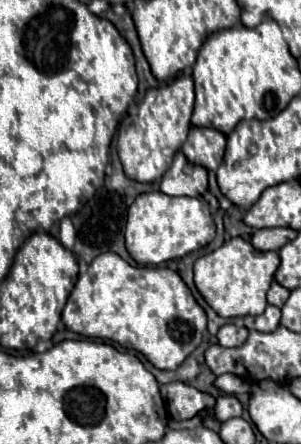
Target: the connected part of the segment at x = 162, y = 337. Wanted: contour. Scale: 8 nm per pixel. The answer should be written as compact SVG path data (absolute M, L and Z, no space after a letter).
M98 255L76 281L62 311L70 331L102 337L140 351L156 369L176 369L202 341L206 313L182 277L168 267L132 267L120 255Z

